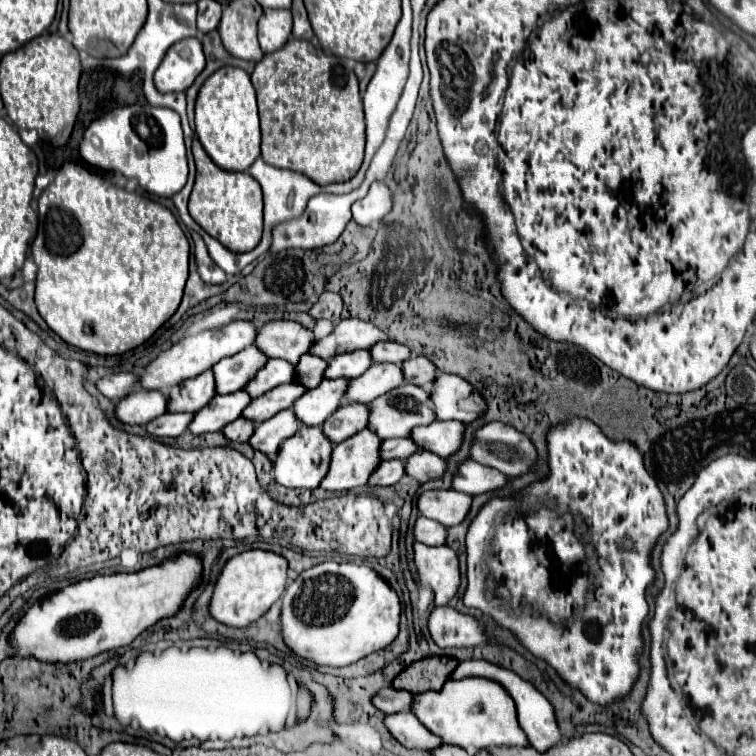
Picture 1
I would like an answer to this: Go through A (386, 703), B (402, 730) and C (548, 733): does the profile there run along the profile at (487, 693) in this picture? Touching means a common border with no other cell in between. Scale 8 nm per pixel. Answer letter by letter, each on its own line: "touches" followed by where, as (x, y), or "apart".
A: touches (413, 703)
B: touches (427, 726)
C: touches (509, 695)

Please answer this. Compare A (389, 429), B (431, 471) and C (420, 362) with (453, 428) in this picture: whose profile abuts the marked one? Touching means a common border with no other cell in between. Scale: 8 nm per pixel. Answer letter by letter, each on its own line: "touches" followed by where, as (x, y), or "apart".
A: touches (421, 425)
B: touches (433, 453)
C: apart

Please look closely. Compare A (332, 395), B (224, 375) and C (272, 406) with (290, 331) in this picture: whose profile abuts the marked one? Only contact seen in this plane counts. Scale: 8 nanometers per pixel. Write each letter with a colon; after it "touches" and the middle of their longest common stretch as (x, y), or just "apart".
A: apart
B: touches (263, 351)
C: apart

